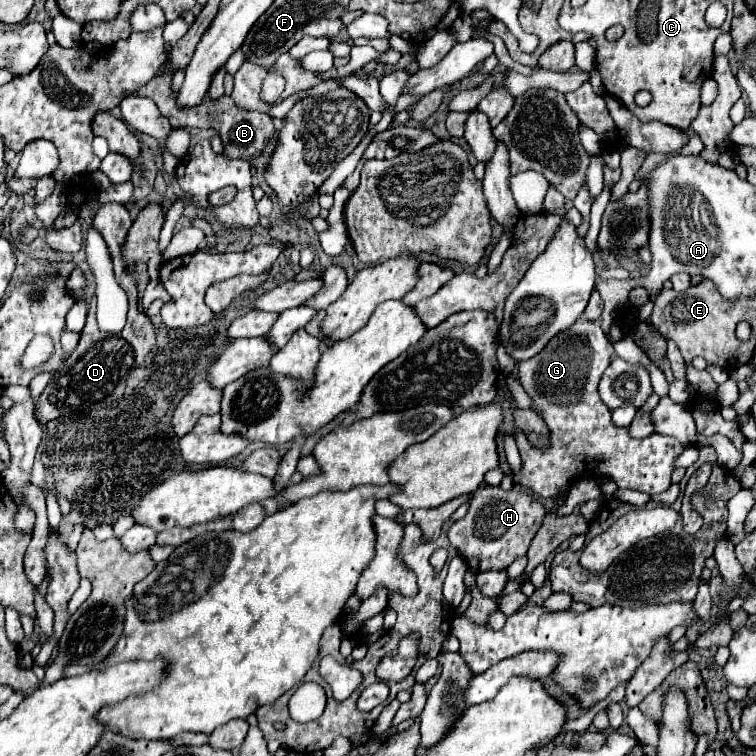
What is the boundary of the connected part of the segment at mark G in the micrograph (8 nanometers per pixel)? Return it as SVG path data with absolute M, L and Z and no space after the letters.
M578 319L570 329L556 335L544 347L544 351L540 351L536 357L520 363L520 383L526 389L526 393L534 399L536 407L542 409L542 417L550 429L552 445L550 445L550 449L540 451L526 441L526 435L520 429L516 429L516 443L520 447L520 457L522 457L522 471L520 471L520 475L514 475L514 483L530 487L536 495L546 497L546 499L562 493L570 481L576 481L582 477L596 477L596 475L608 475L610 479L616 481L616 485L620 489L636 489L636 491L648 493L648 495L662 493L670 487L674 457L680 455L684 449L680 445L680 441L676 441L672 437L658 435L658 433L652 433L644 439L632 439L626 429L618 429L612 425L612 419L610 419L612 413L598 397L598 381L600 381L604 369L608 369L608 365L612 361L612 353L614 353L612 343L604 335L600 323Z

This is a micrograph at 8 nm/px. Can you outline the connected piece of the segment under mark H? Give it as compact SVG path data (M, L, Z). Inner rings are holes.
M478 487L472 493L470 509L464 519L456 521L448 529L450 545L458 551L458 555L466 561L468 571L474 575L478 571L492 571L492 569L506 569L514 559L526 555L532 537L536 535L538 527L546 509L534 497L526 495L524 491L510 489L504 491L498 487Z

